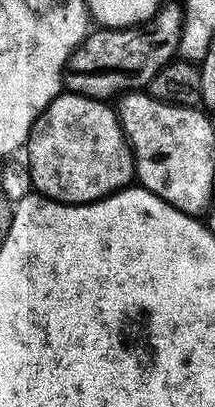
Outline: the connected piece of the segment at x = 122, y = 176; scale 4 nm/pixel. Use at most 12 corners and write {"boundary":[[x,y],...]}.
{"boundary":[[61,93],[28,134],[32,186],[93,203],[129,186],[115,106]]}

